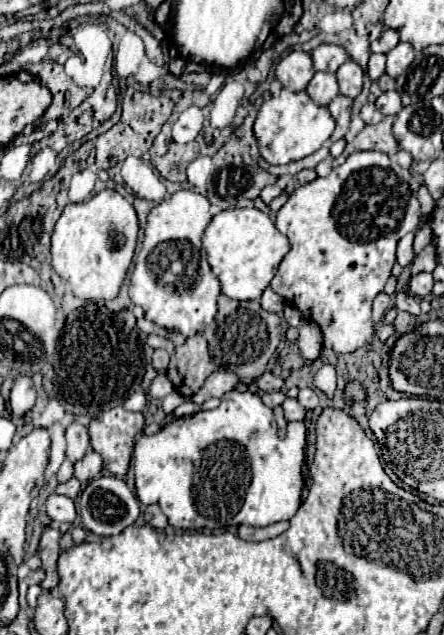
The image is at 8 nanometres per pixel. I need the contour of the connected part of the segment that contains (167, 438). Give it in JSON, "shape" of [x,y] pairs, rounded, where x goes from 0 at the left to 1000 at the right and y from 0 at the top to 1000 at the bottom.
{"shape":[[[520,614],[511,617],[502,627],[498,627],[498,636],[484,643],[484,646],[453,646],[435,655],[417,655],[417,658],[394,658],[390,665],[381,665],[376,671],[367,671],[354,683],[345,687],[318,687],[304,699],[304,769],[309,769],[309,784],[336,797],[336,794],[354,794],[367,809],[381,816],[381,825],[390,831],[408,831],[408,835],[466,835],[466,838],[484,838],[493,831],[507,831],[516,828],[516,816],[498,816],[502,809],[493,806],[475,806],[475,803],[498,803],[493,797],[475,797],[466,791],[466,775],[471,775],[471,765],[475,765],[475,775],[480,772],[502,772],[502,765],[516,772],[516,781],[520,781],[520,772],[529,778],[529,828],[538,825],[561,825],[561,828],[606,828],[606,825],[619,825],[628,819],[655,819],[678,794],[678,775],[687,769],[687,753],[682,753],[682,734],[687,734],[687,668],[682,663],[653,665],[644,674],[644,687],[633,691],[624,687],[624,668],[619,668],[619,658],[615,658],[615,646],[601,643],[588,630],[583,620],[570,620],[570,617],[538,617],[538,614]]]}

